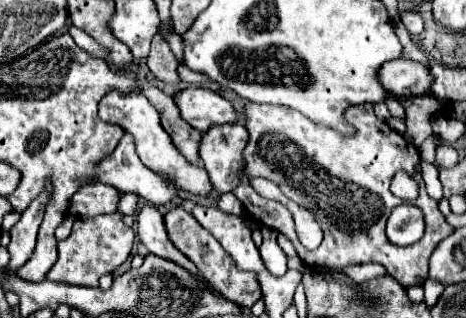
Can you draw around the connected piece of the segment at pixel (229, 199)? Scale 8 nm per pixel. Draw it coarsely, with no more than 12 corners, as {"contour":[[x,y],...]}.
{"contour":[[234,193],[218,199],[218,209],[224,213],[242,215],[242,205]]}

